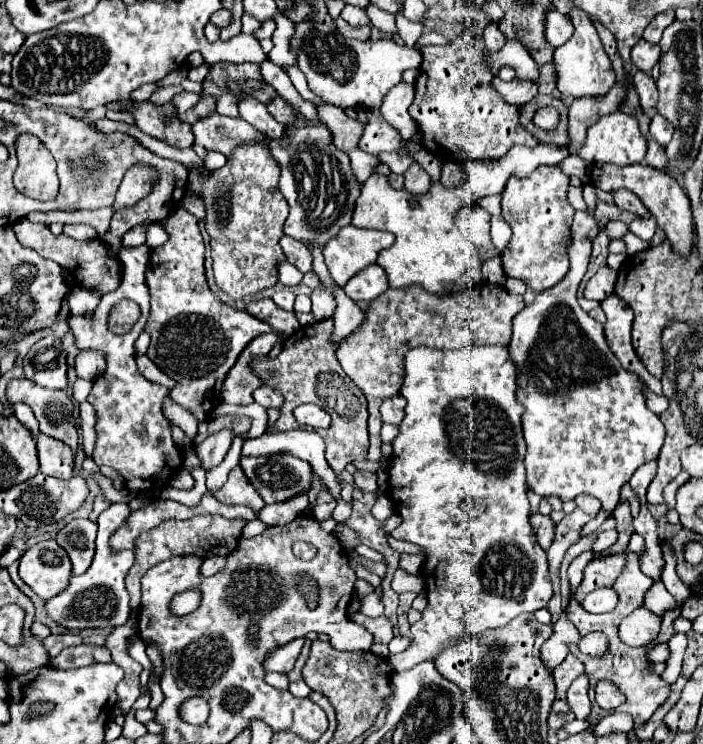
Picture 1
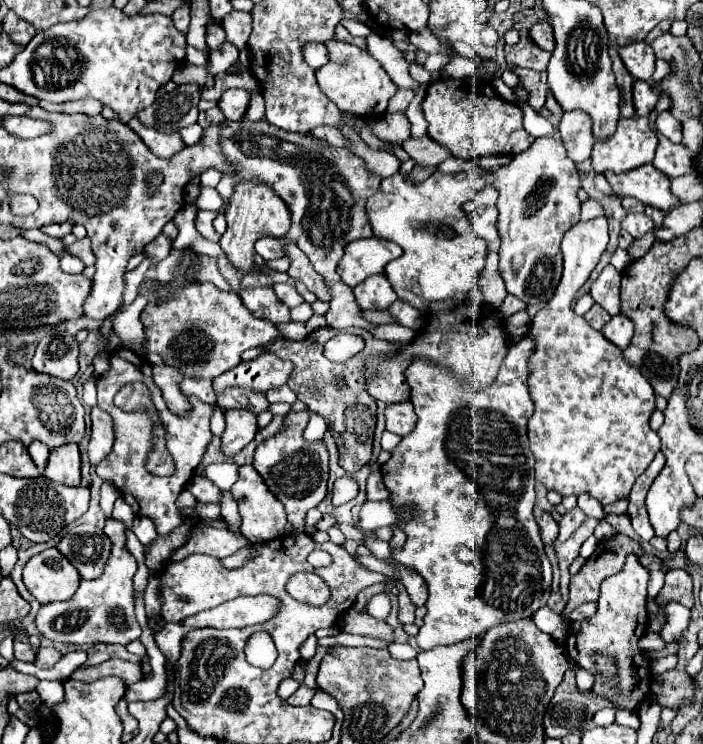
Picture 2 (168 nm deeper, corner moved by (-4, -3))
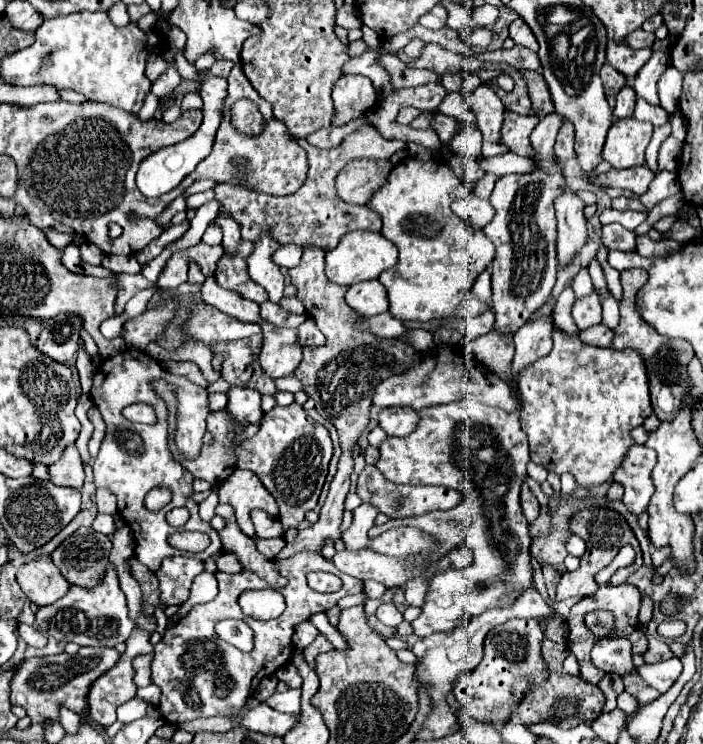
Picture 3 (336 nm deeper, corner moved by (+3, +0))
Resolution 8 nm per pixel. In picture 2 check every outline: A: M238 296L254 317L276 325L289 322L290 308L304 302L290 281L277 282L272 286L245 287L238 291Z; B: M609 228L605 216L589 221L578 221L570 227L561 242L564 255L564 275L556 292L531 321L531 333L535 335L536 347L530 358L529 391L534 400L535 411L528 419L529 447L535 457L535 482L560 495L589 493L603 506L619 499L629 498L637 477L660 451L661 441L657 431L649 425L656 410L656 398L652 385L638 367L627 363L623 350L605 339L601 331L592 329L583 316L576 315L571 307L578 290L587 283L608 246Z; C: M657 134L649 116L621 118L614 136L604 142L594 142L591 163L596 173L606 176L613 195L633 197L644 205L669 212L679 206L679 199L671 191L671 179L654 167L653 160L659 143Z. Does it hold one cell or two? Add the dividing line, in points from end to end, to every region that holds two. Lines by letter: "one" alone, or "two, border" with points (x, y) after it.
A: two, border (272, 286), (271, 289), (276, 296), (289, 308)
B: one
C: two, border (652, 164), (647, 163), (624, 172), (605, 171), (603, 173)

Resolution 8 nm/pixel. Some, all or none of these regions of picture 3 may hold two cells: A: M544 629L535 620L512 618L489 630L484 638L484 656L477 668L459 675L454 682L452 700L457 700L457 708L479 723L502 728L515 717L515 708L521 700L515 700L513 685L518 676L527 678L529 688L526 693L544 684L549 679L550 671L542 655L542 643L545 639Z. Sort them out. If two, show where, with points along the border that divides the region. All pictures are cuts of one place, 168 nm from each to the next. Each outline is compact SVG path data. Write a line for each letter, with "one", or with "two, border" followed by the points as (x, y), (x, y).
A: one

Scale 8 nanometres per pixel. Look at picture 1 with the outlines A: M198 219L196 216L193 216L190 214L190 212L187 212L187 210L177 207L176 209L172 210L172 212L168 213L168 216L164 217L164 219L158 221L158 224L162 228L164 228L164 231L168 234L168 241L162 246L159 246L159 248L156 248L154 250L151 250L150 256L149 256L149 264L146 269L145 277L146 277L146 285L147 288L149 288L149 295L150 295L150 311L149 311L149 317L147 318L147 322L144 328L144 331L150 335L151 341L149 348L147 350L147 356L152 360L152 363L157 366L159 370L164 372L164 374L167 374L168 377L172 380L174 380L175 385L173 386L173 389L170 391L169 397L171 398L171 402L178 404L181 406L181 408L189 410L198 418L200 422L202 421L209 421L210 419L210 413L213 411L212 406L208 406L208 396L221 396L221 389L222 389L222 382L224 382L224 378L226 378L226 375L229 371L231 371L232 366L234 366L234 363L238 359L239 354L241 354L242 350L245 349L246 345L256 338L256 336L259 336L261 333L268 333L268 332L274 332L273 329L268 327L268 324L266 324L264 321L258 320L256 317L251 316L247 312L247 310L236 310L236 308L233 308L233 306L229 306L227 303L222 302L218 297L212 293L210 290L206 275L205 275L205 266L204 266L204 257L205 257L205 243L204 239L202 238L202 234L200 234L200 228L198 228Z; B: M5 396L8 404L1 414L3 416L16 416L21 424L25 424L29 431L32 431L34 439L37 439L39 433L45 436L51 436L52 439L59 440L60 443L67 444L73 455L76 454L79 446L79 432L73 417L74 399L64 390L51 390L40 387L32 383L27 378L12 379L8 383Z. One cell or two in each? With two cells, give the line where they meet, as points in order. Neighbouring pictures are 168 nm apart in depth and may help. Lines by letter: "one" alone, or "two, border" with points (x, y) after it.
A: one
B: two, border (13, 414), (11, 407), (17, 401), (24, 402), (33, 412), (38, 422), (39, 432)

